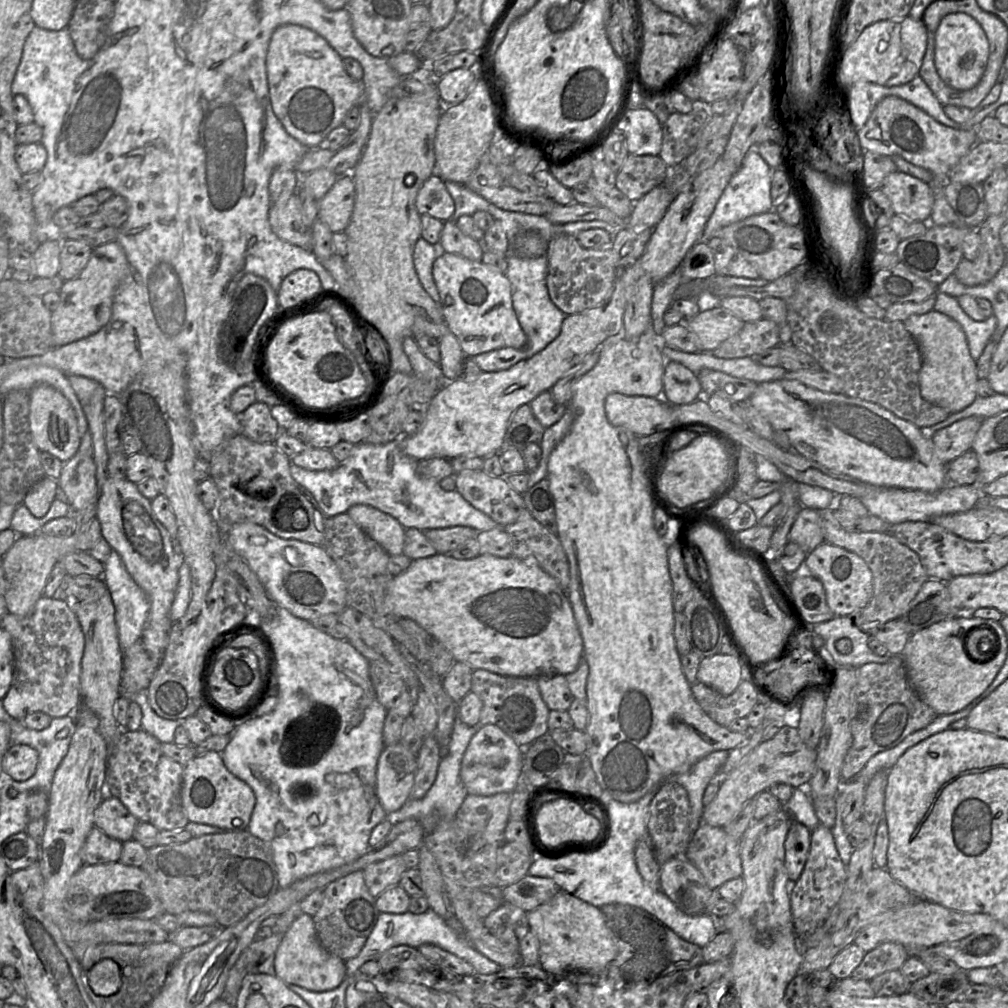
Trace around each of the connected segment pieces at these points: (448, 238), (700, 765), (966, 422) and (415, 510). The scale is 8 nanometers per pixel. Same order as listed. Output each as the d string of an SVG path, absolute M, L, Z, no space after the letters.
M452 220L444 222L439 239L440 247L473 261L481 261L484 252L482 240L477 241L465 235Z
M729 751L712 752L700 759L689 771L675 774L668 779L681 785L688 794L689 824L692 834L702 824L704 792L710 782L717 779L717 775L725 764L728 755Z
M971 416L960 420L931 436L938 458L945 464L971 450L983 418Z
M402 437L382 445L356 444L352 454L333 470L308 470L291 464L293 479L311 492L327 517L345 513L357 504L366 504L385 512L405 528L429 529L465 526L477 532L501 527L483 512L471 506L462 495L445 491L435 480L417 474L418 460L402 450Z

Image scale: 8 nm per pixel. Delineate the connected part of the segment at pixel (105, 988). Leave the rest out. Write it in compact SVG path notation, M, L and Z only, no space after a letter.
M105 958L89 969L88 980L95 993L110 996L115 994L122 985L122 971L117 962Z

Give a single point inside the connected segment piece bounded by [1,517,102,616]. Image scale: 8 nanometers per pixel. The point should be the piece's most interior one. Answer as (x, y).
(27, 564)

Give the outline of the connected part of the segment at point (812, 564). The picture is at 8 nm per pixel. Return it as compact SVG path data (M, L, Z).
M824 542L808 553L802 570L823 584L827 605L835 617L854 615L865 608L873 595L873 577L866 562L857 554Z

